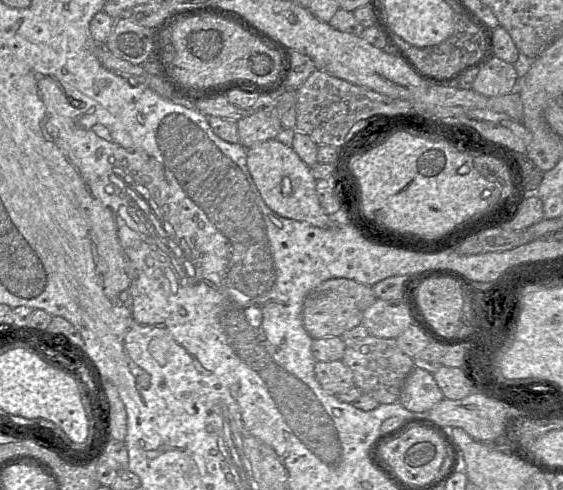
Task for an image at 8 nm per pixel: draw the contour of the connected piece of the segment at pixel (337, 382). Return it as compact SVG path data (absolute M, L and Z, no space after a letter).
M342 360L316 361L314 373L320 385L333 394L346 391L354 385L353 374Z

